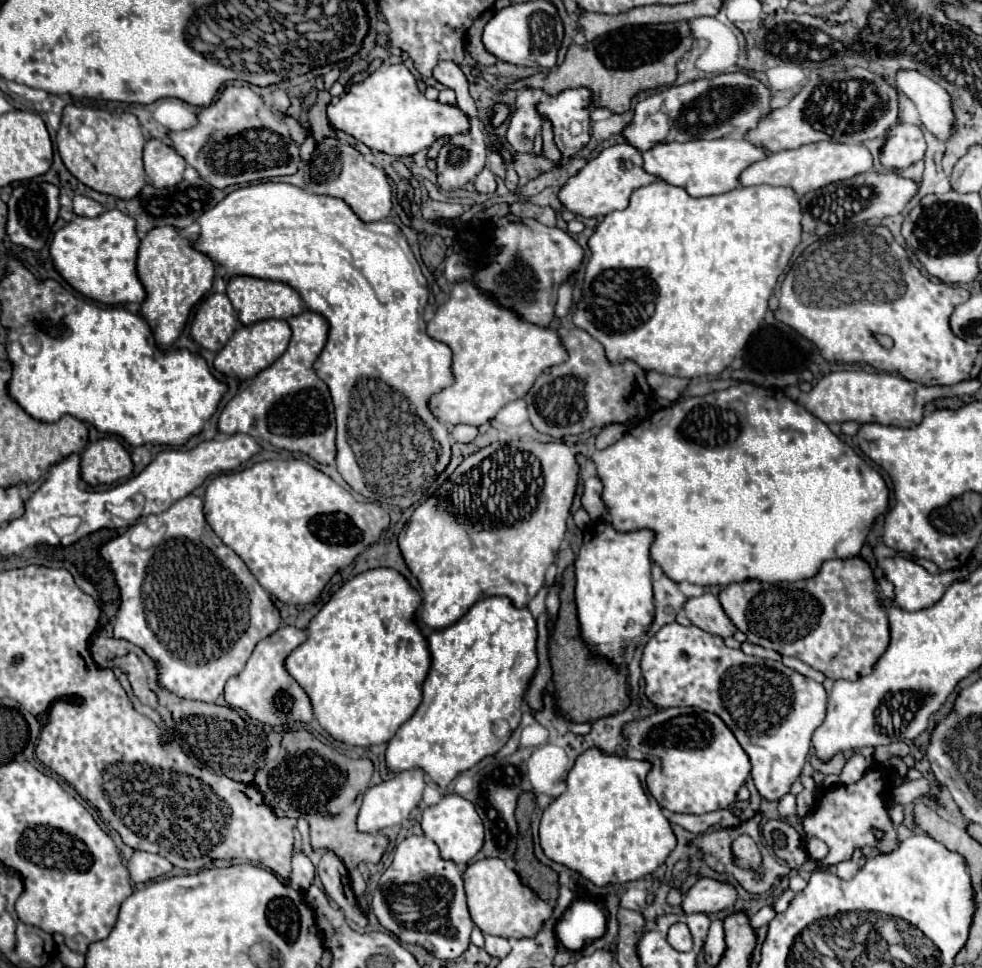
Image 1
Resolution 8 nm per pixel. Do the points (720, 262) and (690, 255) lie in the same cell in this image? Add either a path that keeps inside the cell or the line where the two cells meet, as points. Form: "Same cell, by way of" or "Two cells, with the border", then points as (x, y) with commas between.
Same cell, by way of (718, 258), (710, 258)

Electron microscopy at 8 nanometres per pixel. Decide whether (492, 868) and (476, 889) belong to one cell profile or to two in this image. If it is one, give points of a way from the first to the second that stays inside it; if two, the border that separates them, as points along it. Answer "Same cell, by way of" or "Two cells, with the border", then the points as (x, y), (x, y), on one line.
Same cell, by way of (487, 891)

